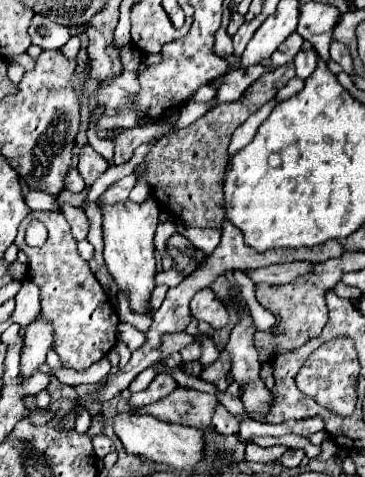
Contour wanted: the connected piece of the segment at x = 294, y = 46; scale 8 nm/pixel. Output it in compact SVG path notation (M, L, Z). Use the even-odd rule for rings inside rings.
M296 32L290 34L290 36L280 44L278 52L274 52L274 56L272 56L272 64L274 64L274 66L284 66L284 64L292 62L294 56L300 52L302 42L304 42L302 36L298 36Z

